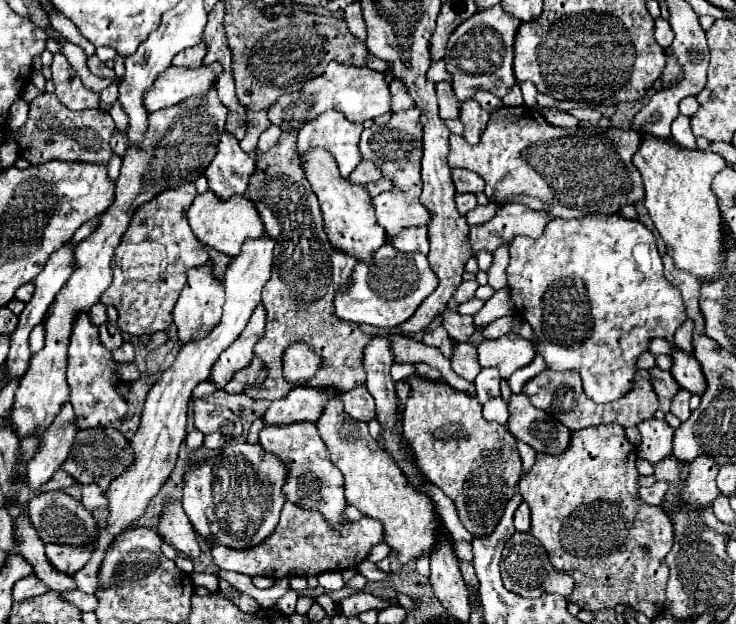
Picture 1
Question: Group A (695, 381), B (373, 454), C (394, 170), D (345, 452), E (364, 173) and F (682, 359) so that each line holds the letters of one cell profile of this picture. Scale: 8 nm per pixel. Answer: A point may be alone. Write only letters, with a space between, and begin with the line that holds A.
A F
B D
C
E

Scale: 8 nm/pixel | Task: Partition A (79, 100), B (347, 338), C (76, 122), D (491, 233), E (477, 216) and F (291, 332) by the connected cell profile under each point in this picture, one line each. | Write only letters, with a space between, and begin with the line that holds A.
A
B F
C
D
E

